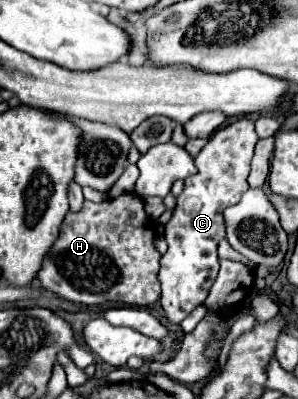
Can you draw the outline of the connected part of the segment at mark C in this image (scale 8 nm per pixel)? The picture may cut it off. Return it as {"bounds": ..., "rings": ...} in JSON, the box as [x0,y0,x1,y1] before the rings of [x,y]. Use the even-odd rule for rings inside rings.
{"bounds":[159,119,257,323],"rings":[[[243,119],[217,129],[209,143],[195,157],[197,175],[185,181],[181,195],[169,223],[165,225],[167,253],[161,257],[159,283],[161,283],[161,305],[169,323],[181,323],[197,305],[201,305],[219,273],[217,245],[225,239],[225,217],[223,211],[229,205],[241,201],[241,195],[249,189],[247,177],[251,169],[251,157],[257,143],[253,121]]]}

